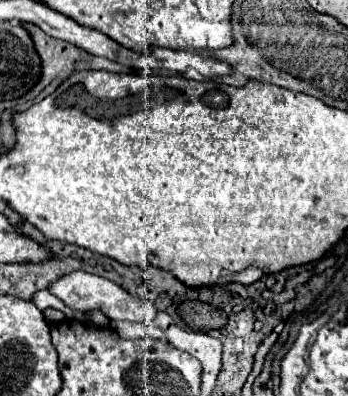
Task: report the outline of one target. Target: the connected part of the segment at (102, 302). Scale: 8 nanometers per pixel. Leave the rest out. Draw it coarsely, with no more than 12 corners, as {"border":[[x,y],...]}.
{"border":[[74,271],[50,293],[72,309],[100,311],[112,321],[158,315],[152,301],[120,285]]}

